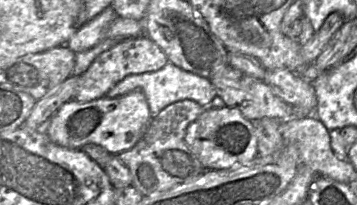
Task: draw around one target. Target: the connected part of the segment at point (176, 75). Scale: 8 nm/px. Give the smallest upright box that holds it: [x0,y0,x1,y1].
[105,62,226,117]

